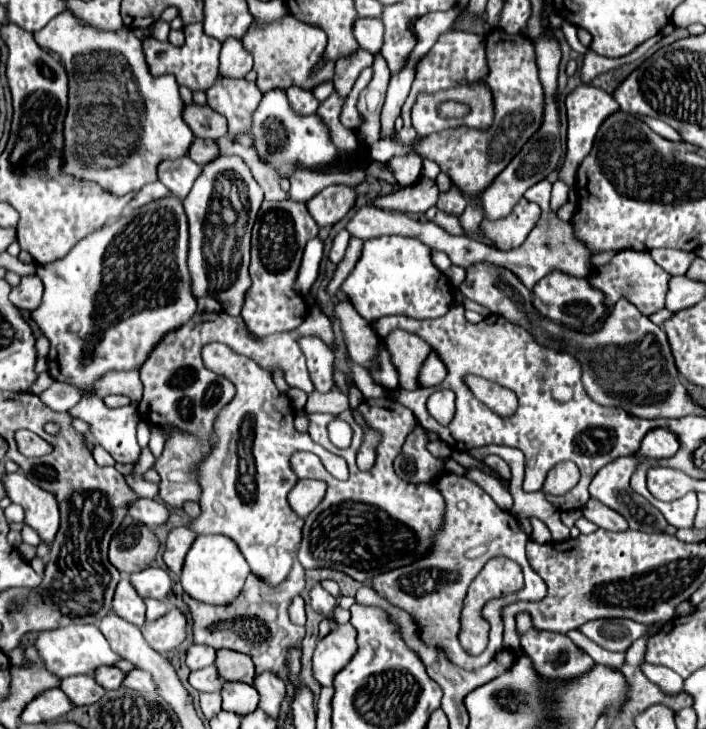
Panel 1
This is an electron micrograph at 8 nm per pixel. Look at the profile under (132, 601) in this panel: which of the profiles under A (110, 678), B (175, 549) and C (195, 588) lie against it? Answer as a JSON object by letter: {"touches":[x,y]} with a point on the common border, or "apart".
{"A":"apart","B":"apart","C":"apart"}

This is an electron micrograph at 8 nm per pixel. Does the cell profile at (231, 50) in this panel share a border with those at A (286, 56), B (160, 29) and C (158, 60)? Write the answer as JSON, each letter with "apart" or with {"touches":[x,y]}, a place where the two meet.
{"A":{"touches":[249,52]},"B":"apart","C":{"touches":[219,58]}}

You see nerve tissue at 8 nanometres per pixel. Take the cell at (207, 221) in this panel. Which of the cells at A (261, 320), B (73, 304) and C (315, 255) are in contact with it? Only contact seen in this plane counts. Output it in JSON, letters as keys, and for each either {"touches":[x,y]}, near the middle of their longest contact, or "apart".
{"A":{"touches":[249,258]},"B":{"touches":[187,250]},"C":"apart"}

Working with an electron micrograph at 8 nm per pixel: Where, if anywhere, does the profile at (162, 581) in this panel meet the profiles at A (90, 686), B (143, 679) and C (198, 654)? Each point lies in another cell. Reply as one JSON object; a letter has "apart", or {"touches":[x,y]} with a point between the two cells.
{"A":"apart","B":"apart","C":"apart"}

